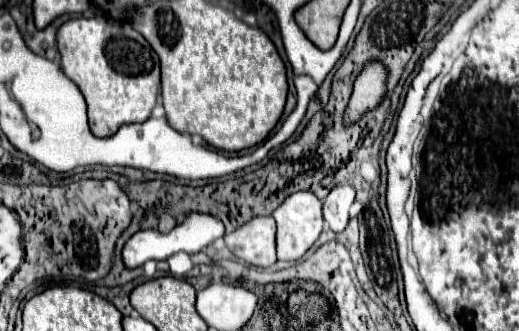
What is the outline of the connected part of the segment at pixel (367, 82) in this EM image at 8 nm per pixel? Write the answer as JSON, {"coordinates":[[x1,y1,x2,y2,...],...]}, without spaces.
{"coordinates":[[371,62,359,74,359,78,355,80,355,88,353,88,349,108,345,112,347,122,353,122,353,120,361,118,361,114,375,108,381,102,381,98,385,96,385,90,387,90,385,70,387,68,381,62]]}

